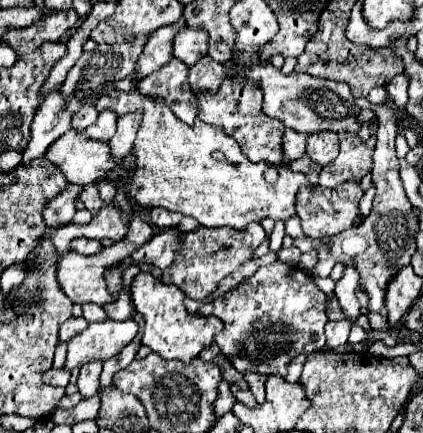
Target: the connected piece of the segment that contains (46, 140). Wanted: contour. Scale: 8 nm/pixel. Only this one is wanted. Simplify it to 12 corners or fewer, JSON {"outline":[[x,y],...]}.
{"outline":[[60,87],[44,99],[34,117],[24,163],[44,157],[72,127]]}

